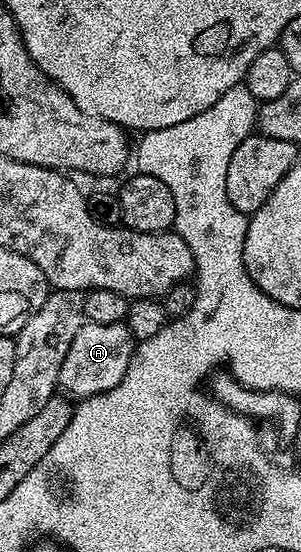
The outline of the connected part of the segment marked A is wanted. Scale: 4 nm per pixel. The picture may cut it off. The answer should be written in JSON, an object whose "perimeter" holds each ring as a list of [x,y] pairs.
{"perimeter":[[[84,321],[81,332],[77,332],[77,336],[73,336],[73,344],[69,344],[65,364],[61,364],[58,389],[75,400],[92,398],[94,394],[107,392],[109,388],[121,384],[121,376],[125,376],[129,368],[129,360],[136,345],[137,339],[131,335],[126,321],[115,324]]]}

